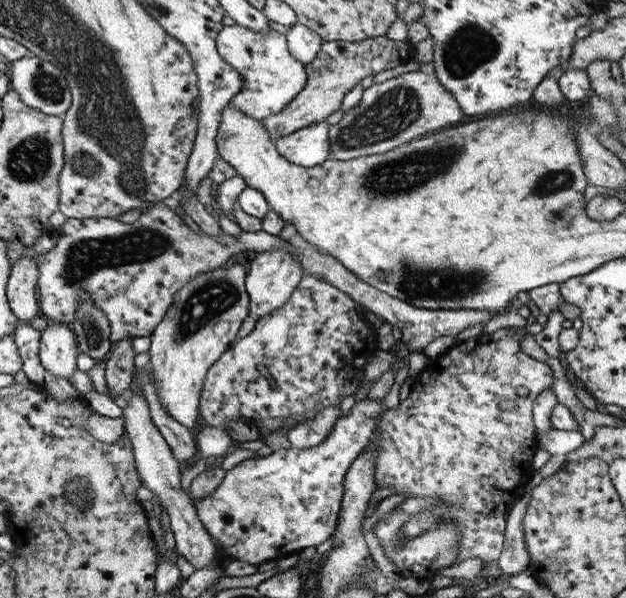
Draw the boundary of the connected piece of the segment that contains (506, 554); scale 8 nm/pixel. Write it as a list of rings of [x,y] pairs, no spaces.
[[[528,494],[515,499],[505,517],[504,541],[497,557],[498,569],[504,577],[528,570],[529,555],[523,542],[521,517],[525,512]]]

